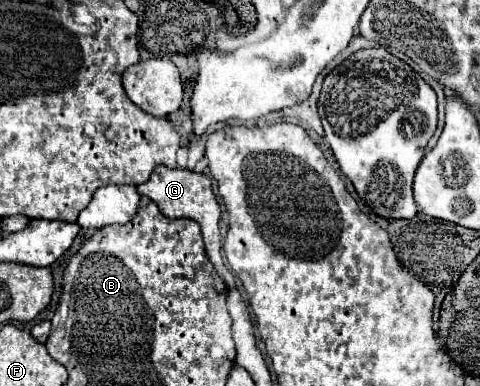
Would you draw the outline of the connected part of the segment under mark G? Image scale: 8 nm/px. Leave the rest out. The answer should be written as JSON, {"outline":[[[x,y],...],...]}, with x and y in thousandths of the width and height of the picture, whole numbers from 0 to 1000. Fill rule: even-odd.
{"outline":[[[323,433],[319,438],[319,453],[285,479],[285,495],[290,505],[306,505],[315,521],[323,521],[335,541],[340,557],[365,567],[365,562],[390,562],[390,567],[406,567],[415,583],[419,583],[419,604],[423,604],[423,619],[427,619],[427,650],[431,650],[431,666],[435,676],[448,687],[456,718],[465,723],[465,733],[473,733],[477,749],[490,744],[490,728],[485,728],[485,707],[469,692],[465,681],[465,666],[460,666],[460,614],[456,614],[456,562],[460,562],[460,541],[456,541],[456,526],[444,505],[444,490],[440,490],[440,469],[427,448],[406,448],[406,443],[394,443],[394,438],[356,438],[356,433]]]}

